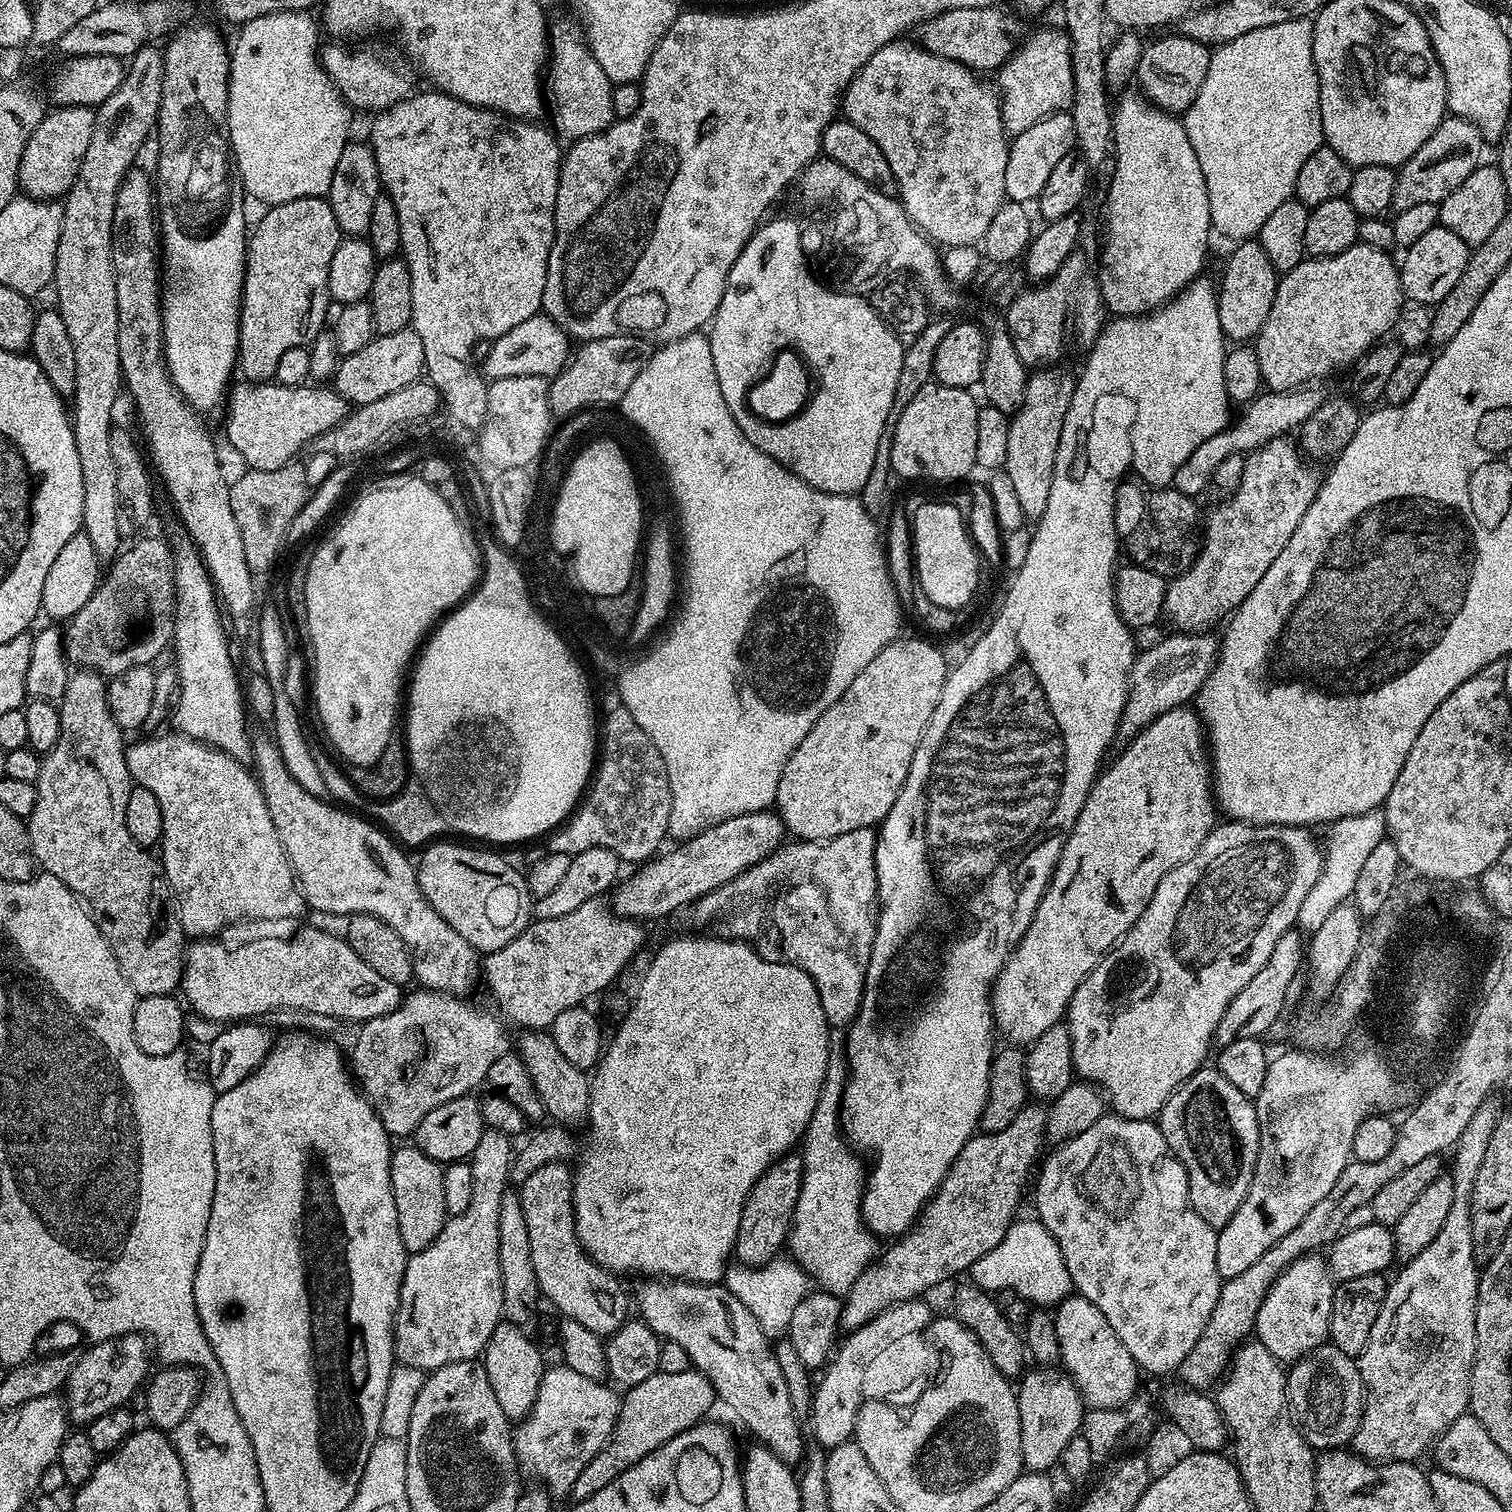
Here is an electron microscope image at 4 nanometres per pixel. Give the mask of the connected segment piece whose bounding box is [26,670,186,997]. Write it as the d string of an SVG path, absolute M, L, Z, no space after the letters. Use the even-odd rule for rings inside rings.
M91 670L73 671L68 677L68 685L64 691L64 697L58 701L58 707L62 730L58 734L58 742L54 742L54 746L48 752L43 753L40 761L40 773L35 783L36 801L34 802L34 810L26 818L30 846L35 856L35 863L47 875L62 881L71 892L75 892L77 897L83 901L88 911L92 914L92 921L106 938L114 958L120 963L120 969L126 978L126 982L130 982L132 991L137 997L153 996L154 994L173 995L180 987L180 975L184 972L186 937L180 925L180 918L176 915L176 906L172 890L168 887L168 879L164 877L163 863L149 849L138 846L138 842L134 842L134 838L130 838L130 830L126 830L126 802L130 799L130 790L134 786L134 781L130 770L126 766L126 733L124 729L118 726L118 722L114 722L114 714L110 714L108 685L105 677L101 673Z

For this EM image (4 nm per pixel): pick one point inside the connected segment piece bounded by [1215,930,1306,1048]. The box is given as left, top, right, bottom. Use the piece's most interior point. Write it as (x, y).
(1256, 1007)

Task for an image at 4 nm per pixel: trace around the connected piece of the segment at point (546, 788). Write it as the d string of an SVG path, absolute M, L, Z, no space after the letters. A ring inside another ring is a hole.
M489 538L485 542L484 552L482 548L482 579L478 587L471 593L470 598L465 599L459 607L449 611L439 621L438 627L431 633L430 639L423 645L415 661L414 671L410 676L410 688L412 684L413 694L409 698L407 695L406 698L406 712L408 708L406 751L410 761L408 783L398 795L377 803L380 805L376 808L377 817L375 816L375 819L401 845L424 846L433 838L447 837L444 836L447 832L457 832L460 835L457 837L460 838L473 836L476 839L473 841L476 842L493 840L496 844L516 844L519 840L532 840L540 835L543 837L559 829L567 821L577 807L582 793L589 787L590 777L598 760L598 712L596 716L596 708L592 705L592 692L588 689L588 680L584 677L579 662L572 657L567 642L558 633L544 630L544 620L539 616L541 613L530 595L529 581L521 565L516 565L507 554L509 553L495 539Z

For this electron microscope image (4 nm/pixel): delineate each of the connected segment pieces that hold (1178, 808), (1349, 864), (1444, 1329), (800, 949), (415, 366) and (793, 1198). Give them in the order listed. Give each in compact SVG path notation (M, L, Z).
M1181 706L1154 718L1154 722L1147 724L1137 736L1131 737L1125 743L1128 745L1125 746L1124 753L1109 768L1107 765L1097 776L1096 782L1092 786L1092 792L1086 798L1086 802L1074 822L1072 833L1066 838L1062 854L1058 858L1055 870L1052 871L1051 884L1045 890L1042 902L1038 902L1038 910L1034 914L1026 934L1016 943L1012 956L1004 964L1004 969L1000 971L995 984L992 986L991 1001L994 1028L999 1035L1001 1032L1008 1039L1005 1041L1009 1045L1031 1045L1033 1040L1046 1034L1046 1030L1050 1030L1050 1026L1061 1023L1065 1019L1068 1004L1074 998L1074 990L1078 990L1078 986L1082 986L1082 982L1088 977L1090 970L1094 970L1094 966L1098 966L1100 959L1127 934L1130 926L1134 926L1134 922L1138 922L1138 918L1142 918L1142 910L1146 910L1146 906L1150 906L1150 898L1154 898L1154 890L1158 890L1158 882L1162 882L1162 878L1166 878L1166 874L1170 874L1170 870L1174 870L1174 866L1186 862L1186 858L1193 856L1202 846L1204 839L1216 827L1218 805L1214 799L1210 752L1204 745L1205 740L1206 733L1204 725L1200 723L1199 716L1191 707Z
M1377 810L1335 820L1334 823L1327 825L1326 832L1328 832L1328 837L1323 837L1322 840L1324 865L1318 874L1318 882L1310 886L1310 894L1306 894L1306 899L1302 902L1302 910L1298 910L1296 919L1296 924L1308 934L1316 932L1318 926L1322 926L1323 920L1332 913L1335 907L1345 903L1351 897L1354 881L1358 878L1366 857L1374 851L1374 846L1378 846L1378 842L1386 839L1384 813Z
M1496 1094L1487 1096L1482 1106L1474 1110L1474 1118L1470 1118L1470 1122L1463 1127L1452 1150L1454 1156L1450 1179L1454 1186L1454 1202L1450 1202L1446 1222L1442 1222L1442 1230L1438 1230L1434 1242L1430 1242L1422 1254L1407 1261L1396 1277L1391 1277L1388 1293L1384 1295L1378 1310L1378 1318L1374 1318L1374 1330L1370 1330L1370 1342L1366 1342L1366 1350L1362 1350L1358 1357L1365 1390L1364 1413L1358 1430L1352 1435L1350 1448L1367 1461L1419 1461L1419 1456L1427 1448L1429 1451L1442 1433L1468 1412L1470 1370L1474 1362L1474 1318L1480 1281L1480 1268L1476 1264L1477 1249L1472 1243L1472 1196L1474 1180L1482 1166L1483 1155L1490 1146L1494 1126L1498 1126L1500 1117L1506 1112L1498 1097Z
M859 828L858 830L850 830L850 834L838 834L838 838L833 840L806 840L785 843L777 848L774 854L762 858L762 862L750 866L750 870L738 874L738 878L726 882L718 890L712 890L710 894L695 900L690 906L692 920L700 927L697 929L711 929L713 933L719 934L721 937L730 940L742 940L744 943L752 945L759 956L770 962L782 962L806 970L806 974L810 974L810 978L816 984L818 998L822 998L822 1010L826 1014L829 1025L841 1024L841 1026L847 1026L851 1024L852 1019L855 1018L860 1009L860 1003L864 997L868 963L871 960L872 948L876 942L876 916L874 915L874 909L878 904L876 894L876 837L877 833L872 828Z
M409 326L394 334L376 336L366 346L362 346L362 350L354 350L354 354L343 357L336 365L334 390L349 405L359 406L382 398L382 394L394 394L394 390L402 390L402 386L416 383L423 372L422 338L418 338L415 330Z
M800 1154L780 1157L771 1164L754 1182L752 1192L746 1198L742 1218L738 1222L734 1256L743 1267L761 1268L781 1255L780 1247L785 1247L792 1230L792 1215L798 1206L798 1192L802 1190L804 1158Z

